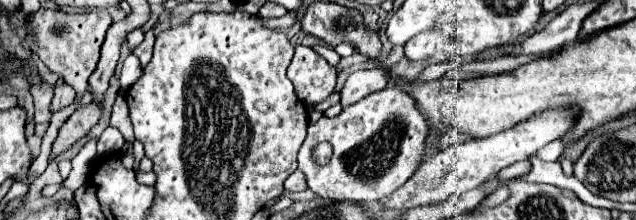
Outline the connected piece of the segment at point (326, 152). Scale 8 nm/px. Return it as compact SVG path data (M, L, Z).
M328 142L317 144L317 148L313 148L313 160L320 165L325 165L329 162L332 155L332 147Z

